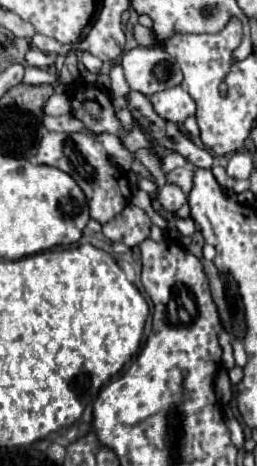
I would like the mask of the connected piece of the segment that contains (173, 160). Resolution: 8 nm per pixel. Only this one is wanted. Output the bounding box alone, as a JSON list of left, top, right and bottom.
[162,153,188,173]

